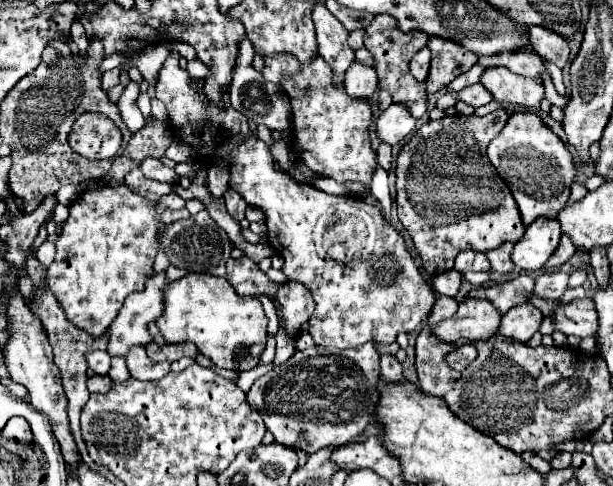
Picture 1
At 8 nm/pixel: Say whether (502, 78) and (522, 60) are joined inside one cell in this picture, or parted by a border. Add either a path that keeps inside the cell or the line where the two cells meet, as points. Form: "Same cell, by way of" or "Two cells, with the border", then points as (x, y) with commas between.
Two cells, with the border (484, 68), (503, 66), (507, 69), (510, 69), (511, 71), (513, 71), (513, 73), (516, 73), (517, 75), (538, 79), (543, 84)

